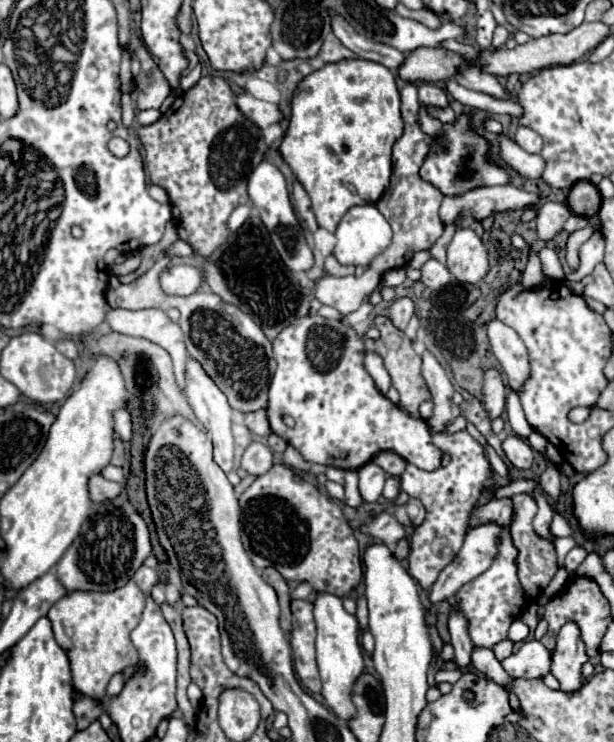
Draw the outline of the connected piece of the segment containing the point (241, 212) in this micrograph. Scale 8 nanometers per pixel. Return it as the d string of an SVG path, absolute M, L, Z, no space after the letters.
M246 206L237 207L228 219L228 228L232 232L238 231L248 220L248 215L250 215L250 210Z

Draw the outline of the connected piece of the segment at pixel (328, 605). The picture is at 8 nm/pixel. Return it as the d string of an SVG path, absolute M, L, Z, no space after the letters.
M318 593L314 601L314 619L318 627L316 637L316 661L322 675L322 695L330 709L344 721L354 719L356 707L352 703L352 685L358 679L358 675L364 671L362 661L362 647L358 641L358 623L356 617L346 613L342 607L342 599L330 593Z

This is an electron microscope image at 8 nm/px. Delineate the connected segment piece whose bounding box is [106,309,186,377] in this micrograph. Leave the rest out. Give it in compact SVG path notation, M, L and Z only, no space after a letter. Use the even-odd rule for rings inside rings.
M108 309L106 323L112 327L112 331L132 335L132 337L144 337L152 343L158 343L164 347L172 361L176 375L182 375L184 361L186 361L186 347L184 347L184 335L178 323L170 321L170 317L160 309L142 309L142 311L128 311L128 309Z

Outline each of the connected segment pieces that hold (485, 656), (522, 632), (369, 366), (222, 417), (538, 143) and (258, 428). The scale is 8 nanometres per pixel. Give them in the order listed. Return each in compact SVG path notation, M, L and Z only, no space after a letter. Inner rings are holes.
M476 647L472 653L472 665L484 673L488 679L492 679L494 683L498 683L500 687L506 689L508 699L510 699L510 707L514 711L520 711L520 701L516 697L516 693L512 691L512 677L508 677L508 673L502 669L500 661L494 657L492 649L484 649L484 647Z
M516 619L516 621L510 625L508 639L510 639L510 641L524 641L526 635L528 635L528 627L526 627L526 623L522 623L520 619Z
M366 351L364 353L364 367L366 371L370 373L370 377L374 379L378 391L382 395L386 395L388 387L390 387L390 377L388 377L388 371L384 369L384 363L382 363L382 357L378 353L372 353L372 351Z
M190 361L188 363L188 375L190 375L190 383L186 387L188 393L188 401L198 417L198 421L208 429L208 433L212 435L212 443L214 443L214 461L218 461L218 467L228 473L232 471L232 459L234 459L234 439L232 439L232 407L228 405L228 399L224 397L224 393L220 393L220 389L216 387L216 383L200 369L198 361Z
M518 127L514 139L528 153L540 153L542 151L542 137L530 127Z
M260 409L260 411L252 411L252 413L246 413L244 423L246 423L246 427L248 427L254 435L268 437L268 435L272 433L272 429L270 429L270 423L268 423L268 417L266 417L266 411L264 411L264 409Z

